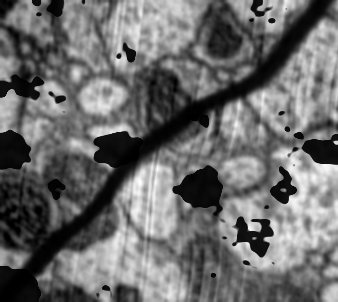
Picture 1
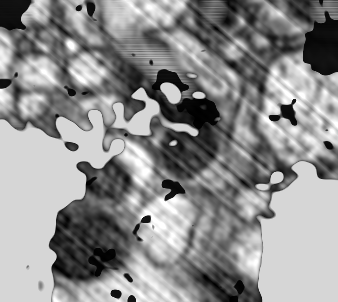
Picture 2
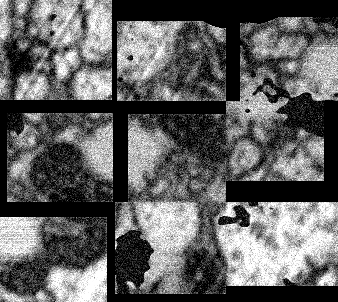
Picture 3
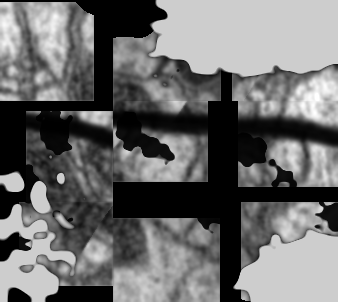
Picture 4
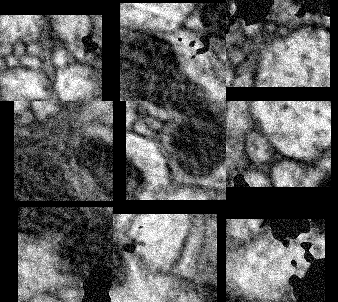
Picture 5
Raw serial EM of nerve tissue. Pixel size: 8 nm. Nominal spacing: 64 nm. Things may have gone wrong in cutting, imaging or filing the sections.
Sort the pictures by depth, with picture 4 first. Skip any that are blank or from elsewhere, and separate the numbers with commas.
4, 5, 2, 1, 3

